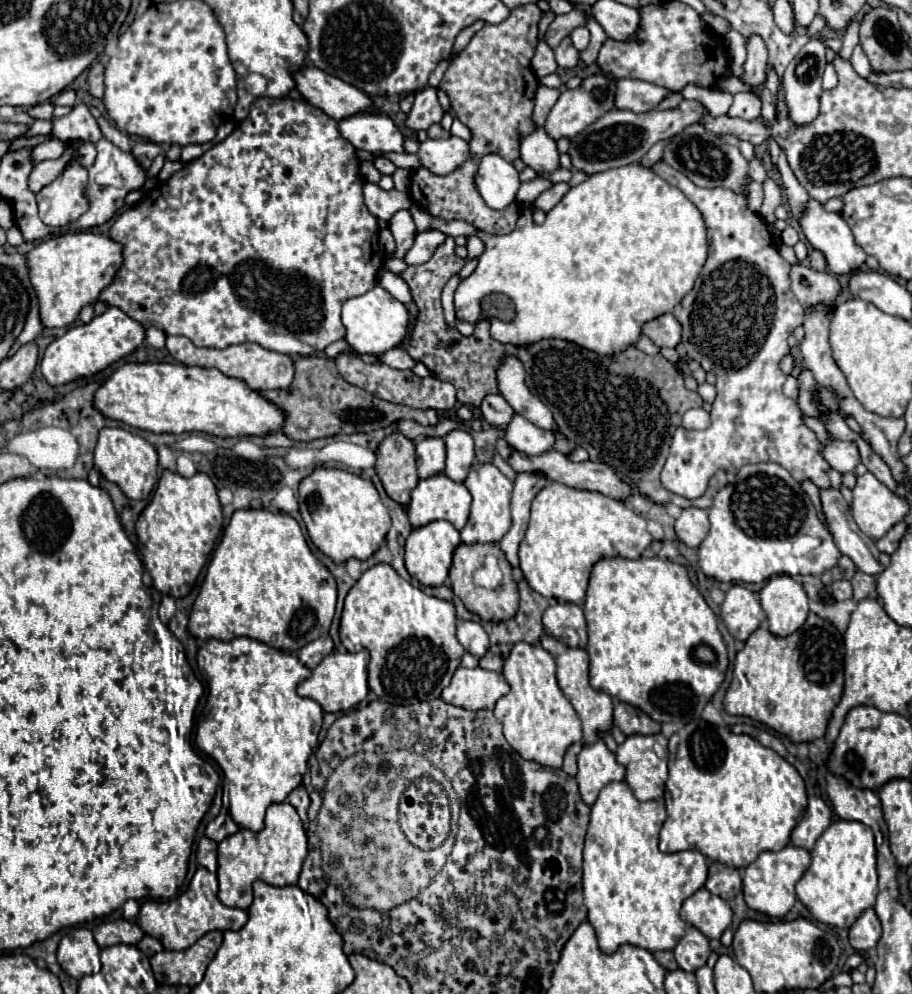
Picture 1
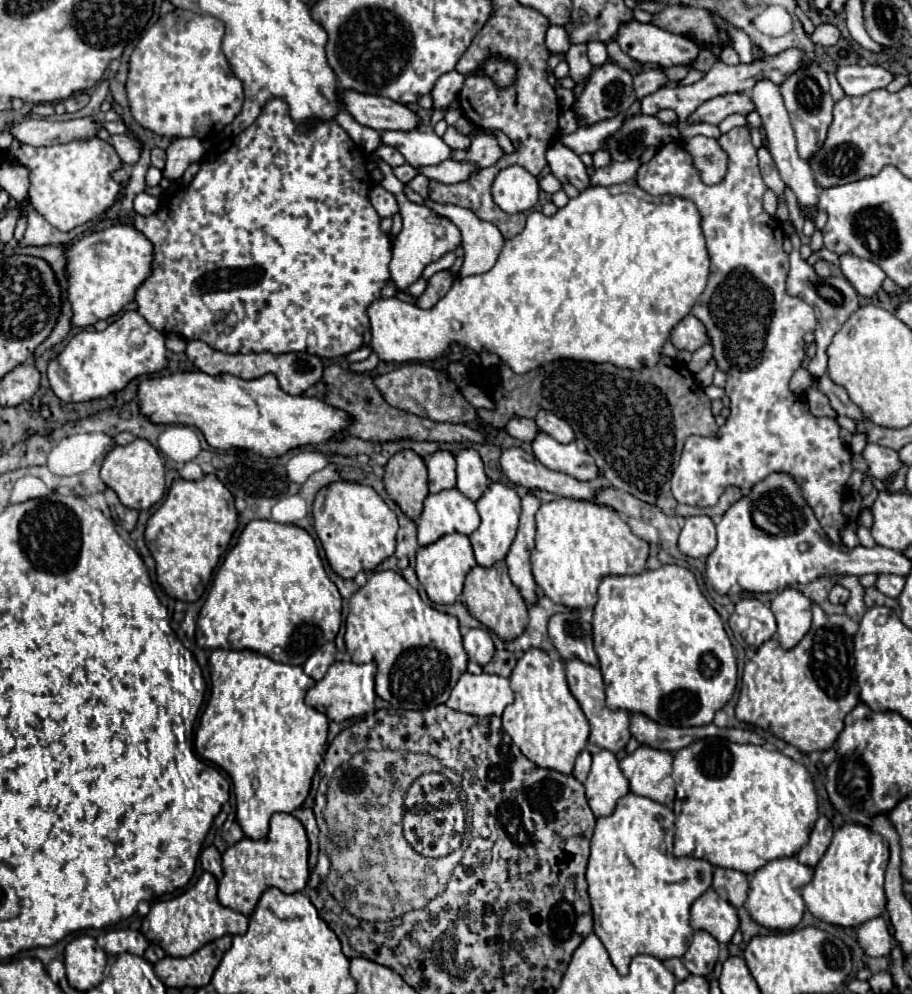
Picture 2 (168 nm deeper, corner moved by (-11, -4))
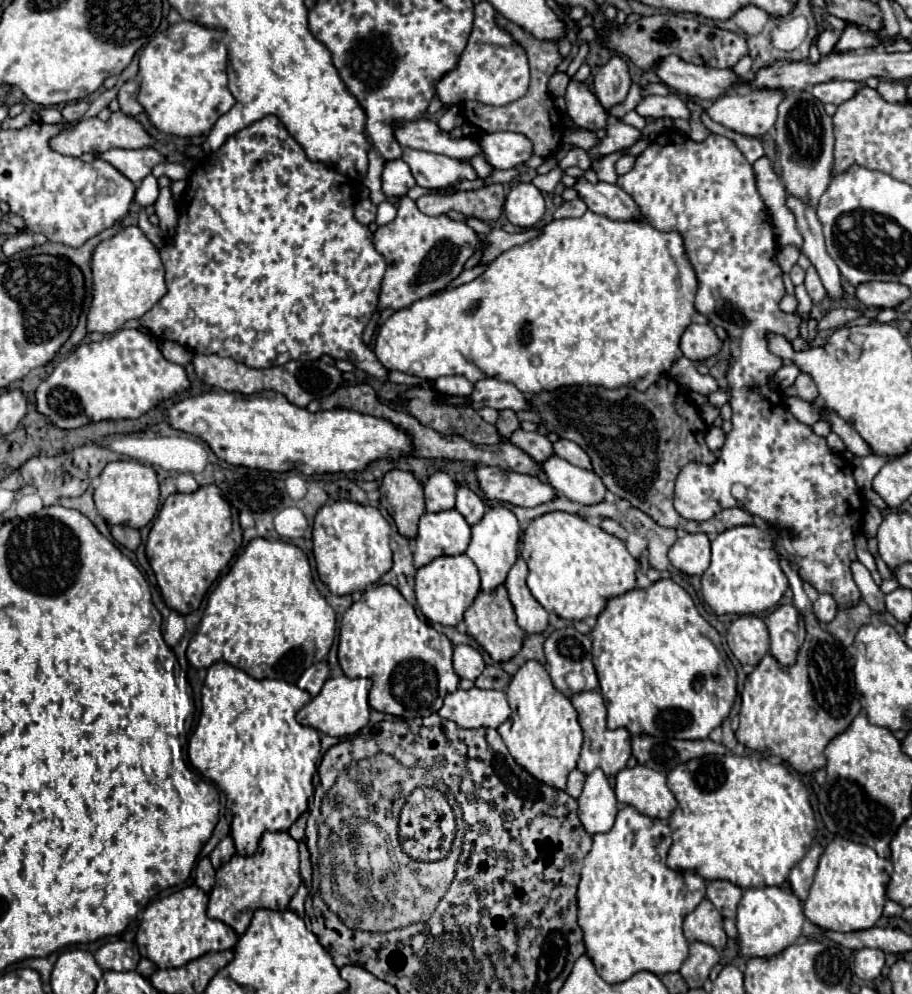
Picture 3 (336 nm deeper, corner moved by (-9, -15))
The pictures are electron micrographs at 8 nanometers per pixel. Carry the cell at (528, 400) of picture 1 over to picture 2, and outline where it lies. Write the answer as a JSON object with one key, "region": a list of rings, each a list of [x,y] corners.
{"region":[[[539,411],[539,415],[535,417],[535,421],[537,421],[537,427],[539,427],[543,433],[551,435],[551,437],[557,439],[559,443],[571,443],[571,441],[575,439],[573,429],[571,429],[563,419],[555,417],[555,415],[549,413],[549,411]]]}

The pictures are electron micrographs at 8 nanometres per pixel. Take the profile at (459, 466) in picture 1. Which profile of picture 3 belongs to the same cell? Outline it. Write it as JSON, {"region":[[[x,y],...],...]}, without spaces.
{"region":[[[459,484],[455,508],[465,516],[467,524],[471,524],[471,526],[477,524],[485,514],[485,502],[467,484]]]}

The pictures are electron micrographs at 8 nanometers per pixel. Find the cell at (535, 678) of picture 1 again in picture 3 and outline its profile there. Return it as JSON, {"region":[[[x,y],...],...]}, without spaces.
{"region":[[[537,660],[523,664],[511,678],[507,686],[507,702],[513,712],[497,728],[497,732],[501,734],[509,754],[531,776],[547,786],[563,790],[569,772],[577,766],[583,744],[583,732],[573,704],[553,686],[549,672]]]}

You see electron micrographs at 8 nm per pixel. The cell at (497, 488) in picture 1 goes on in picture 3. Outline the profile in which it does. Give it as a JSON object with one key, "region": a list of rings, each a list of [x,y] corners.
{"region":[[[507,506],[489,508],[481,522],[471,526],[471,544],[465,554],[475,562],[481,574],[481,590],[491,592],[493,588],[505,582],[505,576],[519,552],[519,530],[521,530],[519,522],[515,520],[515,514]]]}

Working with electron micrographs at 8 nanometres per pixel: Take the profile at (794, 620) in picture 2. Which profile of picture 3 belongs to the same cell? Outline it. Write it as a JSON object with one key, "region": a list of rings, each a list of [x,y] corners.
{"region":[[[791,604],[777,606],[767,618],[771,638],[771,654],[783,666],[791,666],[797,660],[797,652],[805,640],[805,622],[799,610]]]}

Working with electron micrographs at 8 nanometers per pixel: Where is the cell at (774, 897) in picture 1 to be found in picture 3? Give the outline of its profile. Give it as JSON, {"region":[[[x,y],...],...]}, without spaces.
{"region":[[[767,886],[767,888],[747,888],[739,902],[737,912],[737,930],[739,930],[739,944],[741,954],[751,956],[773,956],[781,952],[789,944],[797,942],[801,936],[801,926],[805,922],[803,916],[803,900],[787,886]]]}

